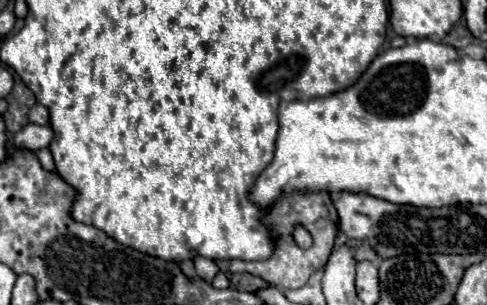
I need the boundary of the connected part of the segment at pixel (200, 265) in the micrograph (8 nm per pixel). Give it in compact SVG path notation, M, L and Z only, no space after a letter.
M194 257L194 267L198 277L202 277L204 281L212 281L214 275L218 273L218 265L212 259L204 259L204 257Z

